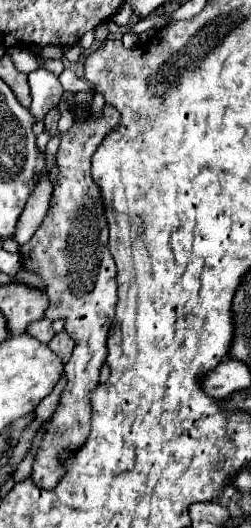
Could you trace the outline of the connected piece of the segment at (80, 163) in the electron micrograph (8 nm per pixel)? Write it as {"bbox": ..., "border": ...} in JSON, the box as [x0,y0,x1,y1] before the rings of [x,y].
{"bbox":[21,106,119,488],"border":[[[105,106],[105,112],[103,112],[101,120],[97,120],[97,122],[83,120],[83,122],[75,122],[69,128],[69,132],[63,136],[63,140],[59,144],[59,150],[57,150],[59,184],[53,190],[49,212],[47,212],[43,224],[39,226],[39,230],[33,234],[33,238],[25,246],[21,246],[23,268],[29,270],[29,272],[35,272],[47,284],[45,294],[49,298],[49,308],[47,308],[45,316],[51,318],[51,320],[63,318],[65,320],[65,330],[71,336],[71,340],[75,342],[73,356],[65,364],[65,376],[69,378],[69,384],[63,390],[59,406],[57,406],[55,414],[49,420],[47,434],[45,434],[41,446],[39,446],[39,452],[37,452],[37,458],[35,458],[35,464],[33,464],[33,472],[31,472],[31,478],[41,488],[53,488],[61,480],[63,466],[61,466],[59,458],[63,458],[69,450],[75,450],[75,448],[83,446],[83,442],[87,440],[89,428],[91,428],[89,394],[99,384],[99,370],[101,370],[101,366],[107,358],[107,346],[105,344],[107,344],[109,326],[115,318],[115,304],[117,304],[115,262],[113,262],[111,252],[107,248],[107,222],[105,222],[105,214],[103,214],[103,202],[101,202],[97,184],[93,182],[89,170],[91,170],[91,158],[93,158],[97,146],[107,136],[107,132],[113,130],[117,124],[119,124],[119,112],[115,112],[111,106]]]}

